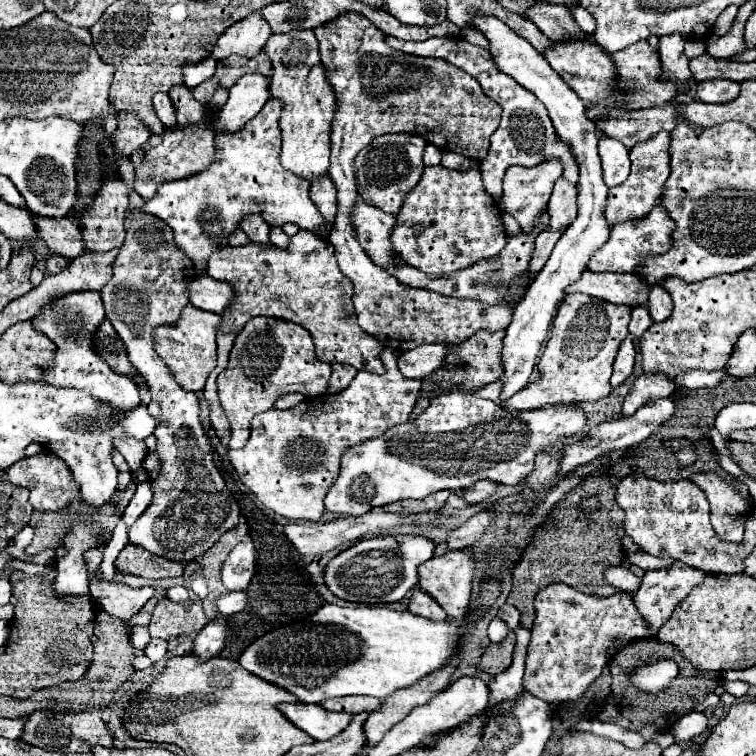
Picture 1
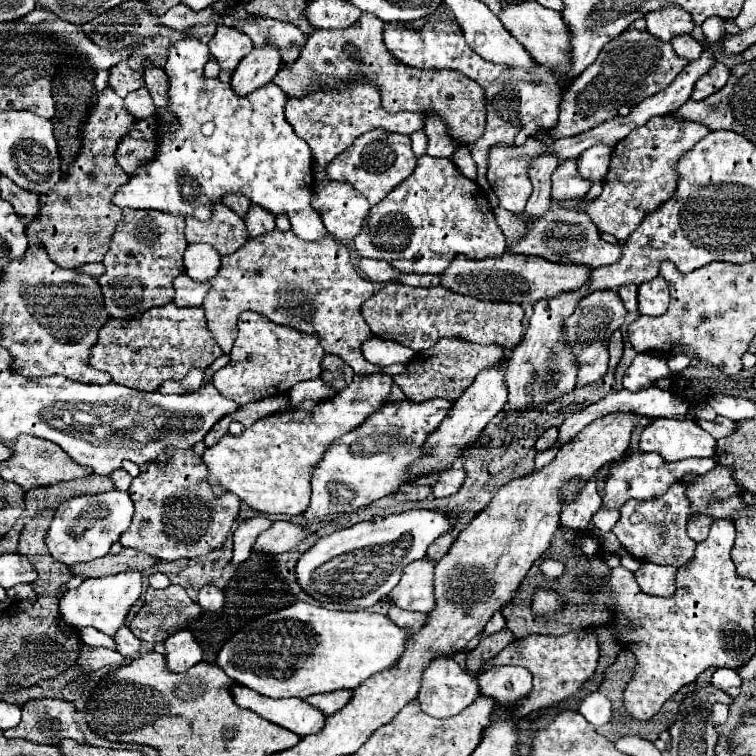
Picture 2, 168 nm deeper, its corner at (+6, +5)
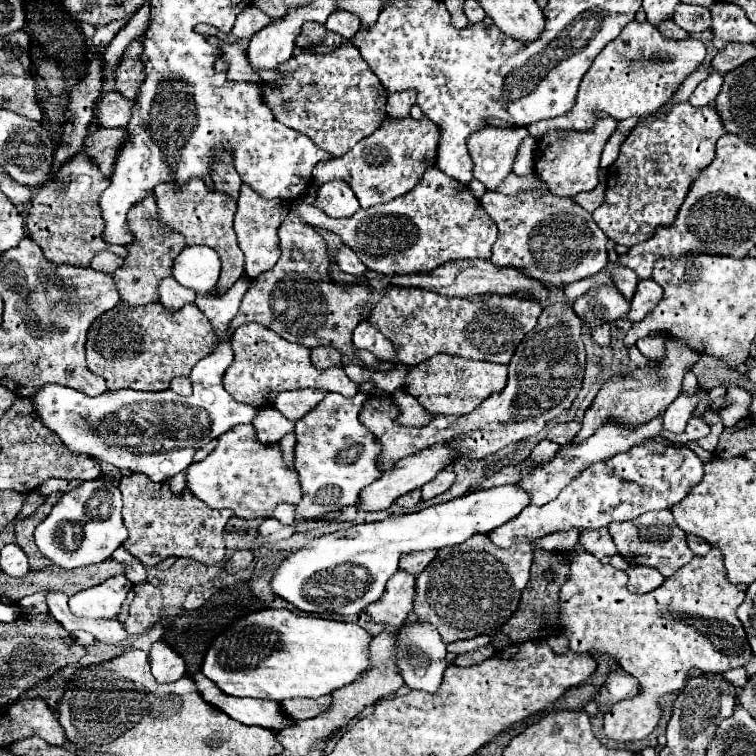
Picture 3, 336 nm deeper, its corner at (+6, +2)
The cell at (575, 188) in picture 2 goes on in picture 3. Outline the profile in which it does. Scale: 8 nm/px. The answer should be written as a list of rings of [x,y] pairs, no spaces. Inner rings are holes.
[[[603,117],[587,131],[559,131],[551,129],[537,141],[535,173],[543,179],[553,195],[573,197],[581,191],[593,191],[599,183],[599,159],[605,143],[617,129],[617,119]]]

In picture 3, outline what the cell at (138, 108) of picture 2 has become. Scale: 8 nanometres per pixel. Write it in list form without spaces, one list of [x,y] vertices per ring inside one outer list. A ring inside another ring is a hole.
[[[117,91],[105,93],[97,101],[93,123],[97,127],[123,127],[125,121],[129,121],[129,105],[133,105],[133,101],[123,99]]]

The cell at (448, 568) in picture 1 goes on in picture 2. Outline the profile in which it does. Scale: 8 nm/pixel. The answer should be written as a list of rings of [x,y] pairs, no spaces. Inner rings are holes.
[[[429,558],[411,562],[405,568],[401,582],[393,588],[393,594],[389,598],[397,606],[405,606],[407,610],[431,612],[435,608],[433,568],[435,568],[435,562]]]

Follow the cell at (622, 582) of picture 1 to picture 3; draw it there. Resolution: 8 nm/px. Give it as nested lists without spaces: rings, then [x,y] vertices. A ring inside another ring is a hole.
[[[577,547],[575,561],[571,563],[571,575],[559,591],[559,619],[565,627],[569,647],[573,647],[575,653],[599,651],[611,655],[629,675],[641,683],[641,693],[637,697],[615,703],[609,713],[605,713],[607,737],[615,741],[637,741],[651,735],[661,717],[661,709],[657,705],[659,697],[679,691],[693,667],[701,669],[703,673],[723,673],[743,667],[751,659],[751,647],[747,643],[743,625],[735,615],[737,605],[741,605],[745,597],[743,593],[745,591],[727,581],[719,549],[711,549],[705,557],[693,557],[673,577],[665,579],[665,585],[661,585],[657,591],[635,595],[627,591],[625,571],[617,571],[613,565],[603,565],[597,557]]]

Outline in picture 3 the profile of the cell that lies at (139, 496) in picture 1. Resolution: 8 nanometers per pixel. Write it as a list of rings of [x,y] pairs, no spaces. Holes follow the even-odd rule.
[[[101,479],[85,481],[79,487],[61,495],[47,519],[33,533],[37,549],[57,567],[77,569],[101,563],[127,539],[127,529],[121,517],[121,493],[115,485]]]

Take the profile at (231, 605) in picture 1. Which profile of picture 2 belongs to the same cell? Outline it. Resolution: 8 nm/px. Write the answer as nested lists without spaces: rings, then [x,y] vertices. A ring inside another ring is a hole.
[[[205,586],[203,590],[199,590],[197,602],[199,602],[199,606],[203,606],[203,610],[213,610],[213,612],[215,612],[215,610],[221,610],[223,604],[225,604],[223,588]]]

